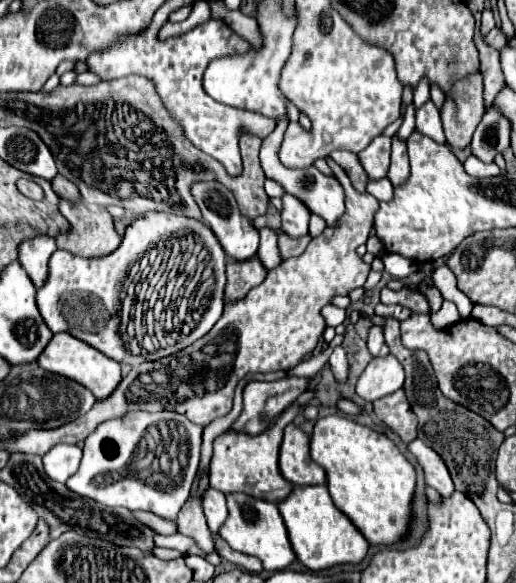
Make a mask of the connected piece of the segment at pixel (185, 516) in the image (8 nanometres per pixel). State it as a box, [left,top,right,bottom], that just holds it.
[177,474,213,552]

